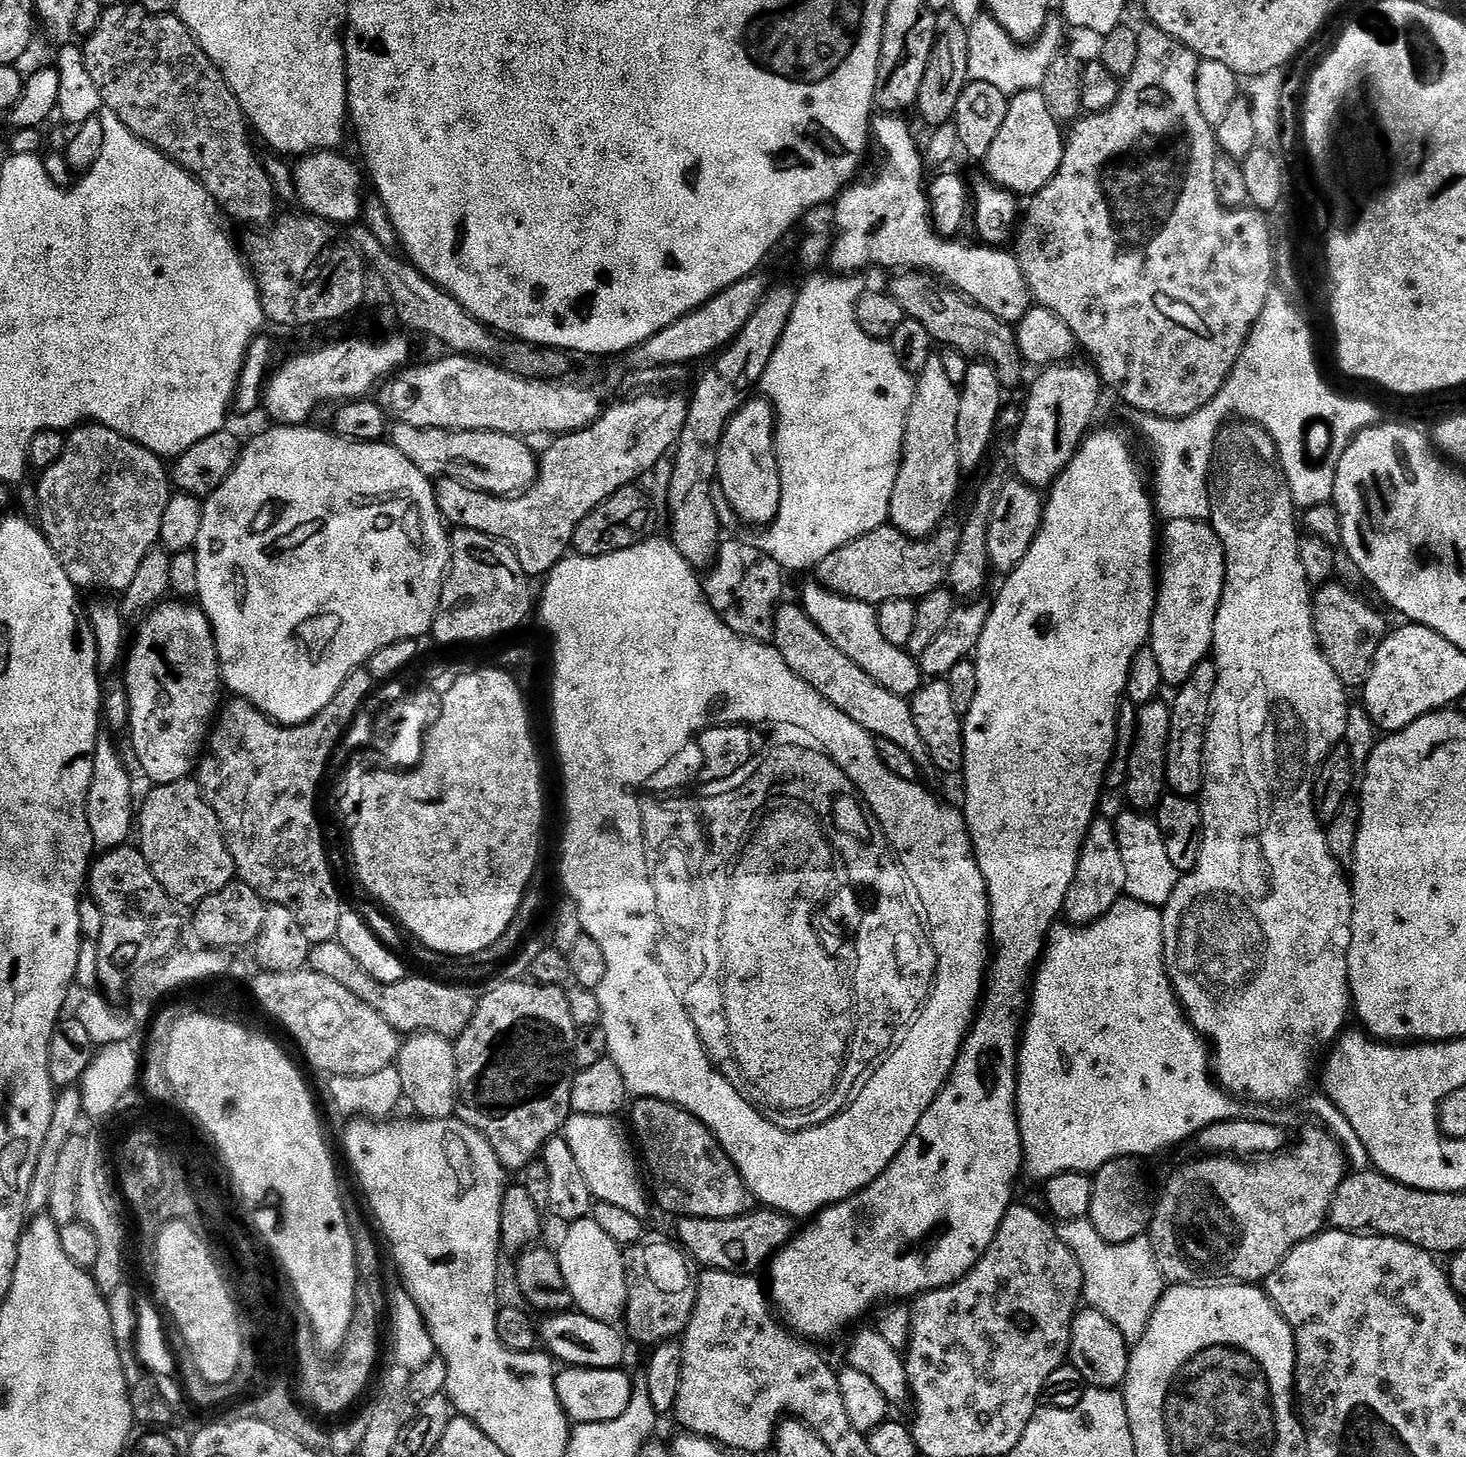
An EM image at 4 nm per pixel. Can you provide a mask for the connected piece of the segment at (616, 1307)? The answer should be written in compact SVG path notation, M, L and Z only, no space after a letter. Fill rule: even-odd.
M591 1218L577 1220L576 1223L567 1225L568 1233L558 1247L562 1278L566 1278L566 1286L572 1295L573 1305L584 1315L594 1318L598 1322L615 1325L623 1317L625 1308L628 1307L628 1291L626 1290L626 1274L624 1273L624 1253L621 1245L614 1242Z

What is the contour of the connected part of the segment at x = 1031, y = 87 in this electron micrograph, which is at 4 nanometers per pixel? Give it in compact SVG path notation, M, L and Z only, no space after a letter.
M981 14L978 19L968 25L970 38L970 62L968 63L969 81L986 82L990 86L998 86L1002 94L1008 97L1017 96L1020 92L1034 92L1043 89L1046 82L1046 70L1061 55L1060 43L1064 40L1066 24L1059 15L1049 15L1048 21L1040 32L1039 38L1030 44L1018 44L1010 38L1002 26L992 16Z

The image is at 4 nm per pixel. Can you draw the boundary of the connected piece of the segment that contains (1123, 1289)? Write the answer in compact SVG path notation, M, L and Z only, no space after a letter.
M1064 1222L1059 1225L1058 1231L1064 1245L1071 1250L1074 1258L1078 1258L1078 1266L1082 1266L1082 1274L1084 1275L1083 1303L1089 1308L1106 1314L1106 1318L1110 1318L1110 1322L1114 1322L1114 1326L1118 1326L1118 1330L1122 1330L1129 1345L1136 1345L1142 1338L1142 1334L1146 1334L1146 1326L1150 1322L1156 1304L1160 1301L1160 1295L1163 1294L1166 1287L1165 1278L1158 1270L1156 1259L1152 1253L1151 1240L1137 1238L1121 1244L1111 1244L1109 1240L1102 1238L1102 1234L1098 1234L1098 1230L1091 1222Z

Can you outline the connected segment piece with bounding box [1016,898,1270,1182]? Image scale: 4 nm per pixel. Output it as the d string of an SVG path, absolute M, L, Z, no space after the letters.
M1122 898L1101 920L1095 920L1093 924L1083 926L1073 926L1067 922L1057 922L1053 924L1052 931L1048 933L1048 939L1044 945L1044 955L1034 972L1034 983L1030 988L1030 1007L1026 1013L1026 1023L1022 1029L1022 1039L1018 1053L1018 1071L1016 1073L1016 1117L1020 1123L1020 1137L1024 1147L1024 1168L1033 1176L1037 1182L1043 1182L1054 1178L1054 1174L1066 1174L1067 1172L1086 1172L1095 1174L1100 1171L1103 1164L1108 1164L1112 1160L1123 1160L1125 1158L1141 1158L1140 1156L1152 1156L1155 1152L1160 1152L1163 1148L1172 1148L1175 1144L1180 1144L1183 1140L1195 1137L1202 1129L1214 1126L1218 1122L1227 1120L1243 1120L1245 1116L1250 1120L1268 1120L1269 1109L1264 1106L1252 1106L1249 1112L1244 1112L1244 1108L1236 1096L1229 1094L1224 1088L1214 1083L1210 1075L1210 1048L1202 1036L1193 1027L1184 1014L1184 1009L1180 1007L1180 999L1176 996L1176 991L1172 989L1172 983L1168 977L1168 971L1164 965L1164 913L1159 907L1154 905L1144 905L1142 902L1134 901L1129 898Z

